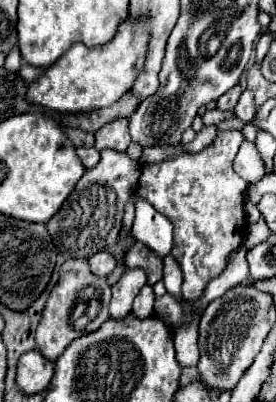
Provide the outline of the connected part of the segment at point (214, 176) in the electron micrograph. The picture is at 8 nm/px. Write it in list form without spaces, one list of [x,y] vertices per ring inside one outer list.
[[[236,129],[220,131],[212,145],[200,153],[180,151],[170,159],[140,165],[140,179],[134,195],[146,199],[174,225],[172,255],[184,273],[182,297],[186,301],[196,301],[202,295],[204,283],[208,285],[210,279],[226,269],[230,253],[244,241],[244,191],[248,183],[232,169],[242,141],[244,137]]]

